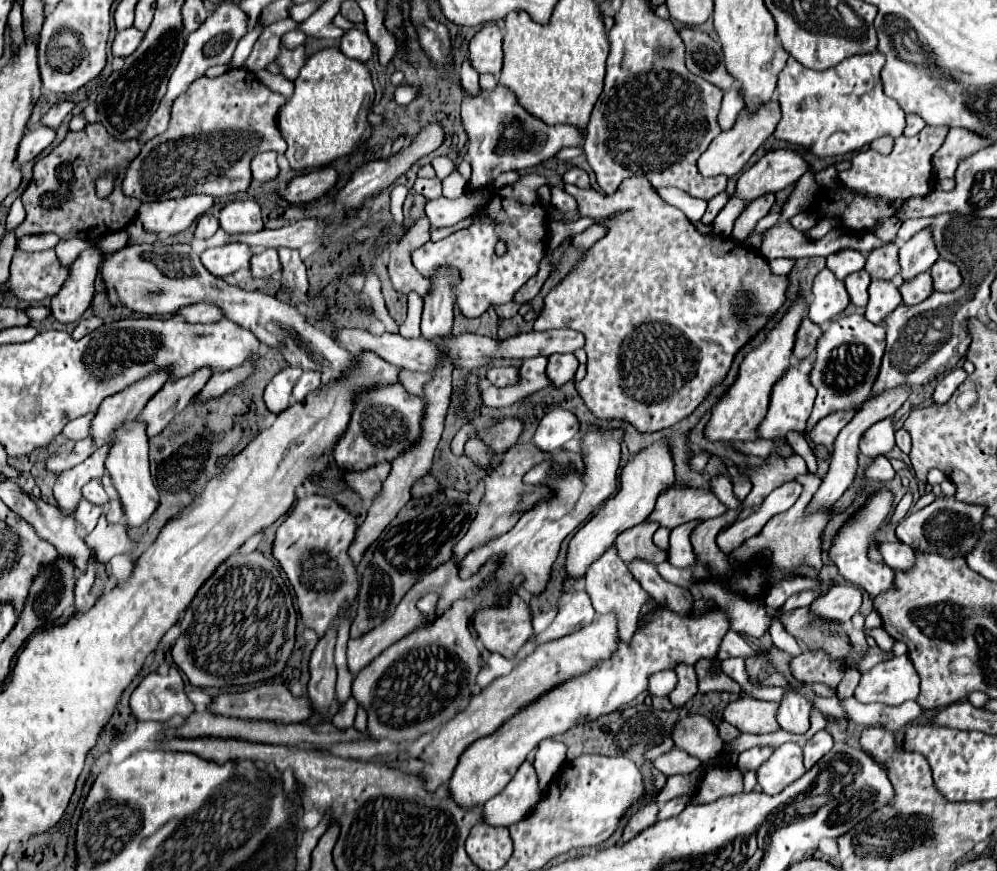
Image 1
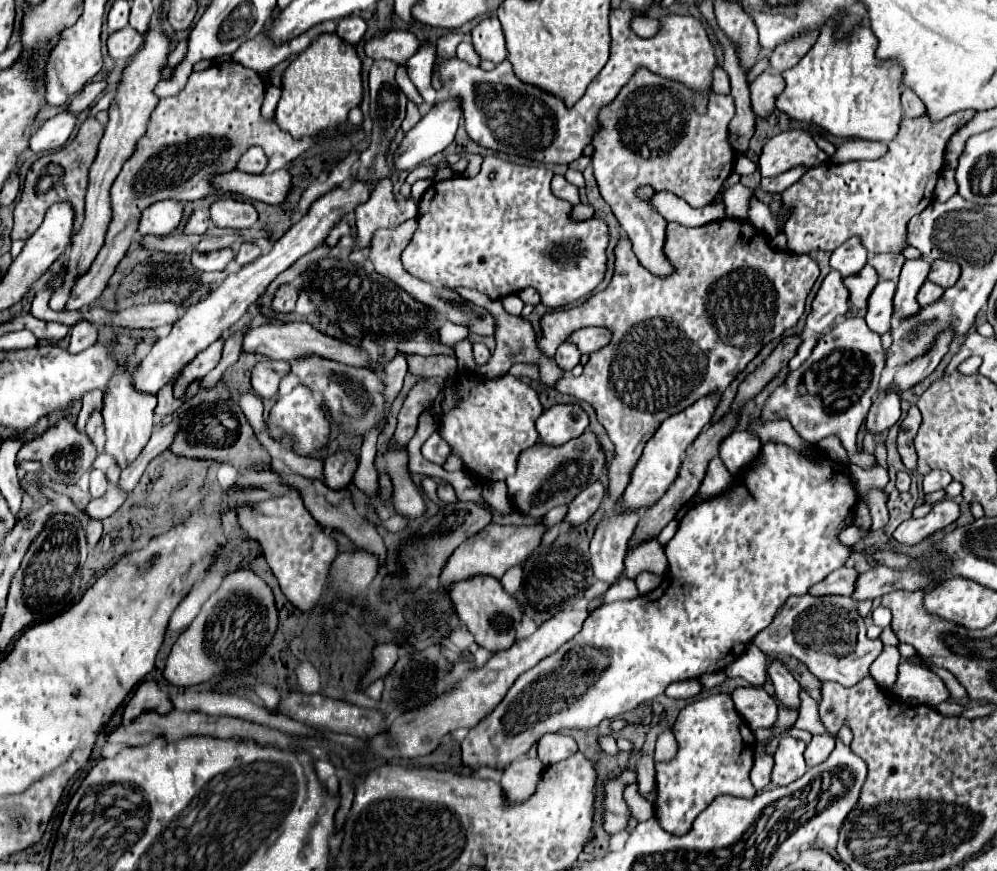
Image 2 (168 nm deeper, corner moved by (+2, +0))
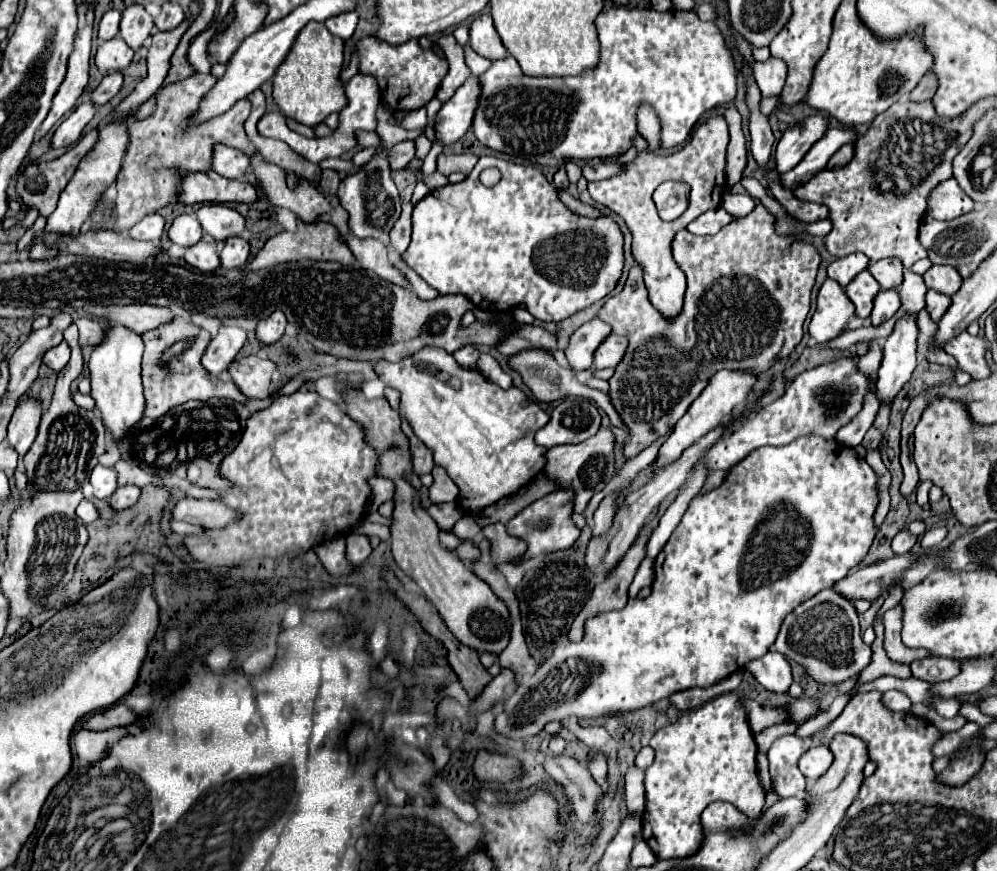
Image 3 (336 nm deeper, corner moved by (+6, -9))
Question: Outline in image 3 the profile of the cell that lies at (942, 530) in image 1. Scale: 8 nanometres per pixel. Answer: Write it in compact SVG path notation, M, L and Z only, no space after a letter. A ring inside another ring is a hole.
M903 528L903 530L893 538L891 548L893 548L895 554L907 554L907 552L911 552L911 548L913 548L915 542L917 542L917 538L915 538L907 528Z

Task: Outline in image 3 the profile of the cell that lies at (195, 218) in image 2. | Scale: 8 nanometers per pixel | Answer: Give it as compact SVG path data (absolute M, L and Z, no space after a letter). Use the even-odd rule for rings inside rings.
M177 216L169 228L169 240L179 246L193 246L201 240L201 226L195 216Z

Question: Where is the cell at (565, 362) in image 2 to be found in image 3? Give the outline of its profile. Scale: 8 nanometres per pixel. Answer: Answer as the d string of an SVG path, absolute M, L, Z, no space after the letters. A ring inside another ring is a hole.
M593 318L589 322L585 322L569 338L567 348L563 350L565 360L571 366L571 370L575 370L575 372L591 370L593 368L593 352L595 352L595 346L599 346L599 342L603 342L603 338L609 332L611 332L611 328L605 326L605 322L601 322L599 318Z

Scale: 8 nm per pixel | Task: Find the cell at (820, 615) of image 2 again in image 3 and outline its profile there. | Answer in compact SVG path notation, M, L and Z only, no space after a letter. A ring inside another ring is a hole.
M821 590L807 602L799 604L783 620L777 640L769 650L785 654L789 660L803 666L817 684L839 684L847 678L859 676L871 662L871 646L861 638L855 606L835 590Z

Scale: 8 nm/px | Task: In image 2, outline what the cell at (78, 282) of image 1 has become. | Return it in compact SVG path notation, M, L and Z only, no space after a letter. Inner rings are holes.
M157 15L153 17L151 21L151 29L145 37L145 45L137 51L137 55L131 59L131 63L127 65L125 73L123 73L123 79L121 83L117 85L117 95L111 103L111 109L109 109L109 123L105 127L105 135L99 143L99 153L97 153L97 159L91 167L91 173L89 173L89 189L87 189L87 205L85 205L85 221L81 225L81 229L73 235L73 243L71 243L71 249L69 249L69 261L67 261L67 277L65 277L65 283L63 287L59 287L55 291L55 295L51 297L49 301L49 307L53 311L63 311L67 299L69 299L69 293L71 293L71 287L75 285L75 277L79 277L79 273L87 273L87 269L91 267L91 263L95 261L99 249L103 247L105 243L105 233L107 233L107 225L111 221L111 201L109 201L109 191L111 191L111 185L115 181L115 177L121 173L121 167L123 163L127 161L127 157L131 157L133 149L135 149L135 143L143 137L143 133L147 131L147 121L149 121L149 115L151 111L155 109L157 105L157 97L153 93L155 85L161 81L161 69L165 67L165 61L167 61L167 55L169 55L169 39L165 37L163 33L163 27L161 27L161 21L157 19Z

